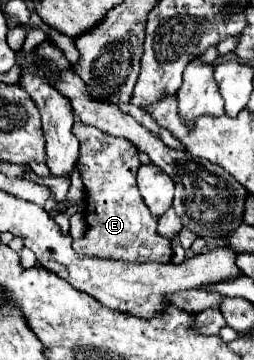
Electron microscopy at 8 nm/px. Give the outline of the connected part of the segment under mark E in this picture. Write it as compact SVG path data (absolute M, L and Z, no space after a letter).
M75 122L73 134L81 142L79 150L79 170L85 184L85 220L87 220L87 232L83 238L73 240L73 250L81 256L95 256L105 260L121 260L121 262L171 262L171 242L163 238L157 232L157 218L149 212L145 202L141 200L141 194L137 192L135 174L141 166L137 158L137 148L129 144L129 140L105 136L97 128L89 128L81 122Z

